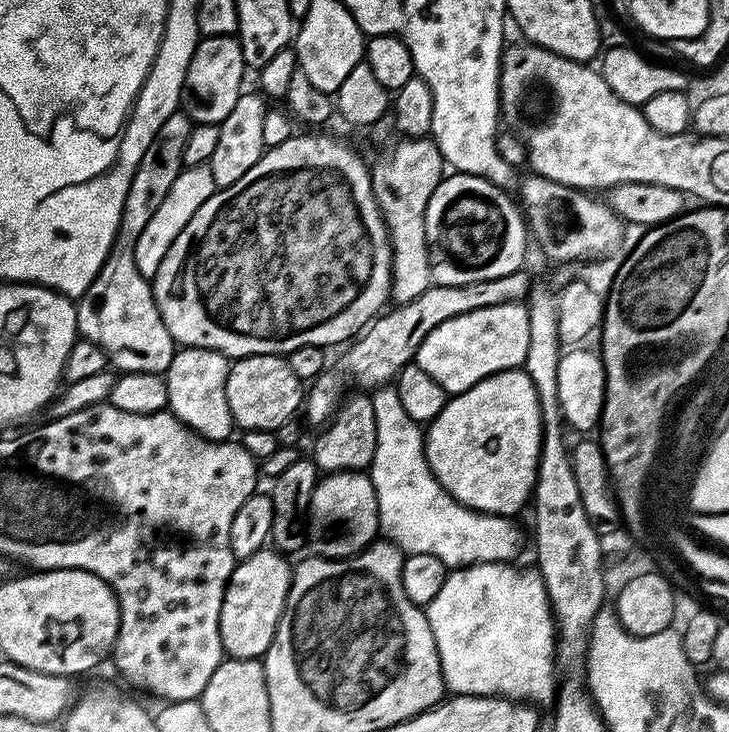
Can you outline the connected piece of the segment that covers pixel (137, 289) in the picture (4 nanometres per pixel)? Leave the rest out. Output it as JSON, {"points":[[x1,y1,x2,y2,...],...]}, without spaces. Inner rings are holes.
{"points":[[183,110,170,114,170,118,158,126,154,142,150,142,146,154,142,154,142,162,138,162,138,170,134,170,134,178,130,178,130,190,126,194,120,230,112,244,112,252,76,304,77,333,101,348,108,356,109,365,121,373,167,373,178,350,170,330,166,330,166,322,162,322,149,277,143,276,136,264,136,243,186,167,186,142,190,142,193,127,193,120]]}

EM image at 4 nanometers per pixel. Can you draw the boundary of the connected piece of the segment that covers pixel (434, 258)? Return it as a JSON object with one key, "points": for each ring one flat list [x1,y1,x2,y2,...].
{"points":[[465,172,445,175,434,194,430,194,430,202,426,206,426,242,428,257,432,263,433,285,466,286,470,282,502,278,525,267,523,264,528,256,530,228,521,209,516,209,517,201,512,199,509,193,494,186,486,178,478,178]]}

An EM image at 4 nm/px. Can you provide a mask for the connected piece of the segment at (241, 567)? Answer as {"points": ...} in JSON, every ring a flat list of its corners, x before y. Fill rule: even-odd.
{"points":[[265,546,250,558,237,563,228,579,220,615,220,641,231,659,254,660,263,657,270,642,274,642,292,585,293,565,288,564,288,560,285,553]]}

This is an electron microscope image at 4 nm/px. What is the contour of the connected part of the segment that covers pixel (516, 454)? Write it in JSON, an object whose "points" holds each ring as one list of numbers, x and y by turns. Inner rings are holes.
{"points":[[523,367,482,378,482,382,470,386,470,390,449,395,446,406,442,406,442,414,430,421,424,437,430,470,457,502,476,512,509,518,515,517,515,512,522,511,527,504,529,507,533,499,543,446,544,419,538,390]]}

